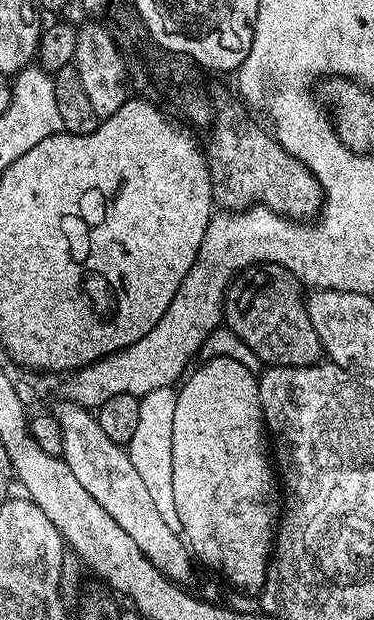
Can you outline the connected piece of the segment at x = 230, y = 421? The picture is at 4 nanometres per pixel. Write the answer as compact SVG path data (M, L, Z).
M213 357L203 363L205 365L197 364L183 378L176 394L174 503L178 506L182 536L195 560L205 561L230 584L256 595L266 583L278 518L282 512L282 493L278 488L277 470L270 460L270 441L266 436L260 402L260 382L257 374L242 367L242 363L234 363L234 359Z

